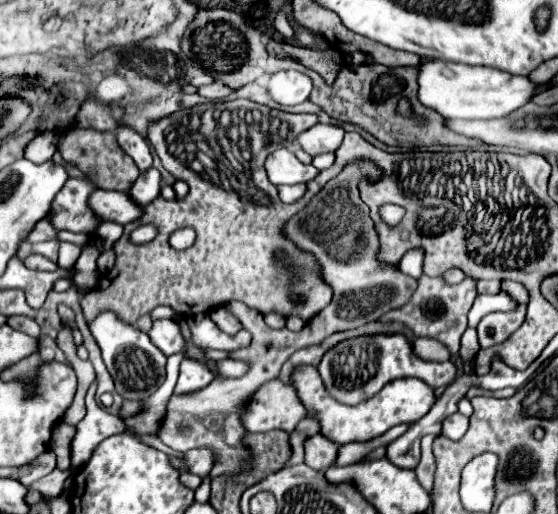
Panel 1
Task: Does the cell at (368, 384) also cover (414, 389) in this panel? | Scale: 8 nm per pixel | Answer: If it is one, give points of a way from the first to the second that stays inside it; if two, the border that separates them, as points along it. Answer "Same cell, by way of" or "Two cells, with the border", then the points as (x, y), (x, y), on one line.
Two cells, with the border (330, 393), (342, 404), (355, 406), (375, 396), (382, 390), (383, 385), (394, 380), (417, 378), (435, 390)

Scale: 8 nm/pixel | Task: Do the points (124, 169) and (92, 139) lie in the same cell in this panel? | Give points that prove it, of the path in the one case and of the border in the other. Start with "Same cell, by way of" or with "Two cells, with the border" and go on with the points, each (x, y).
Same cell, by way of (110, 156)

